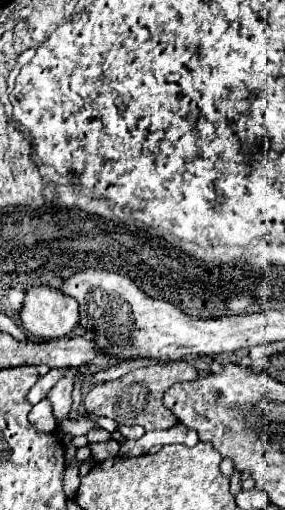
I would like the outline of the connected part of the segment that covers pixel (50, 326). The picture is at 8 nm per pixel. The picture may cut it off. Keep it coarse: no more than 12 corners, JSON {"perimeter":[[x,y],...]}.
{"perimeter":[[47,285],[25,293],[19,317],[37,339],[67,337],[77,301]]}

